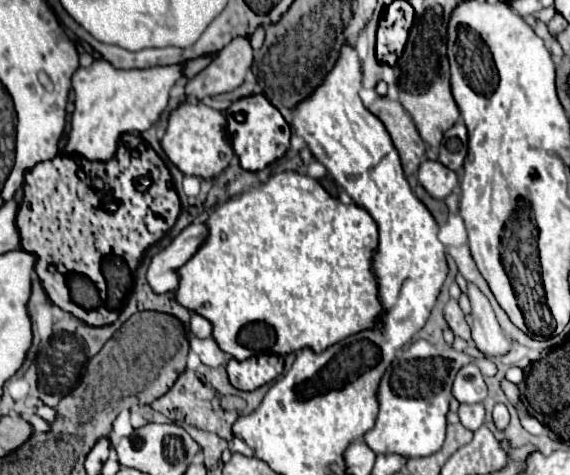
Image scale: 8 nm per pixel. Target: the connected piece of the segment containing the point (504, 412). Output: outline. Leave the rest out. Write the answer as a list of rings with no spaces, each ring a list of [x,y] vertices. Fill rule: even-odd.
[[[496,404],[494,410],[492,410],[492,418],[494,418],[494,424],[498,430],[504,430],[510,422],[510,414],[508,414],[508,408],[504,404]]]

